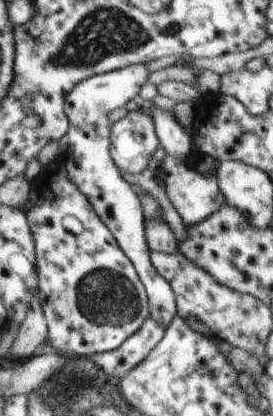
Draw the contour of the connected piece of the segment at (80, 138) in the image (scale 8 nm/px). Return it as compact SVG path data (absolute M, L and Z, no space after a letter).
M144 63L96 75L76 85L76 88L67 94L65 111L71 122L71 129L68 130L59 142L59 157L67 160L70 174L72 174L70 178L77 183L80 190L83 190L84 194L91 200L92 206L95 207L100 218L103 219L108 228L115 234L116 240L123 247L128 258L131 258L136 270L139 271L140 278L143 279L144 286L147 287L152 318L164 328L168 328L179 314L177 296L170 282L157 271L152 262L152 250L149 247L147 239L147 218L143 211L141 198L132 190L131 184L124 180L122 176L123 172L119 169L119 166L111 155L111 128L114 122L111 114L120 107L126 107L128 102L140 94L142 86L148 83L148 76L150 76L150 70L148 70L148 66Z

